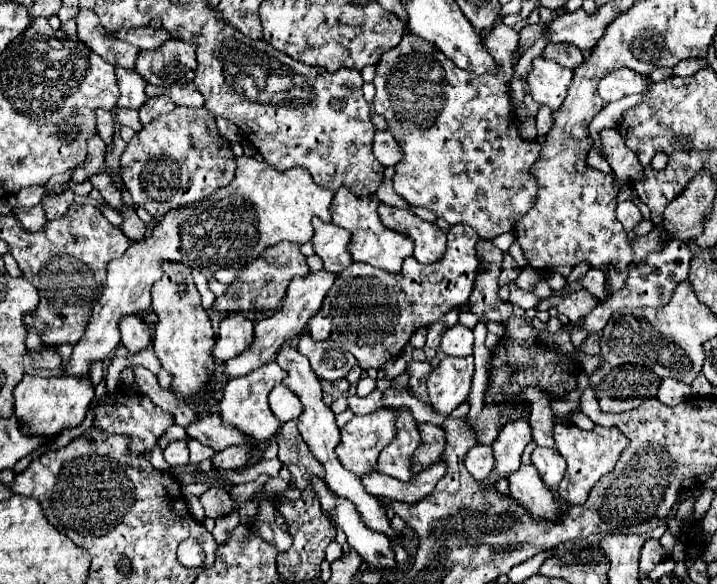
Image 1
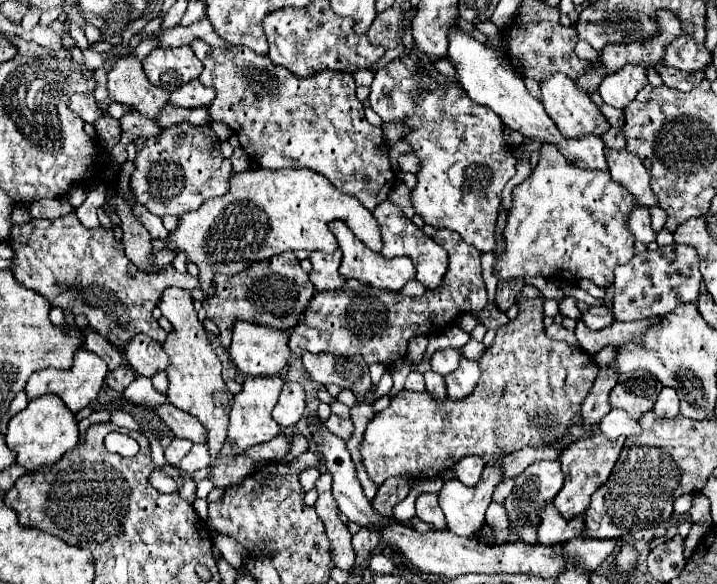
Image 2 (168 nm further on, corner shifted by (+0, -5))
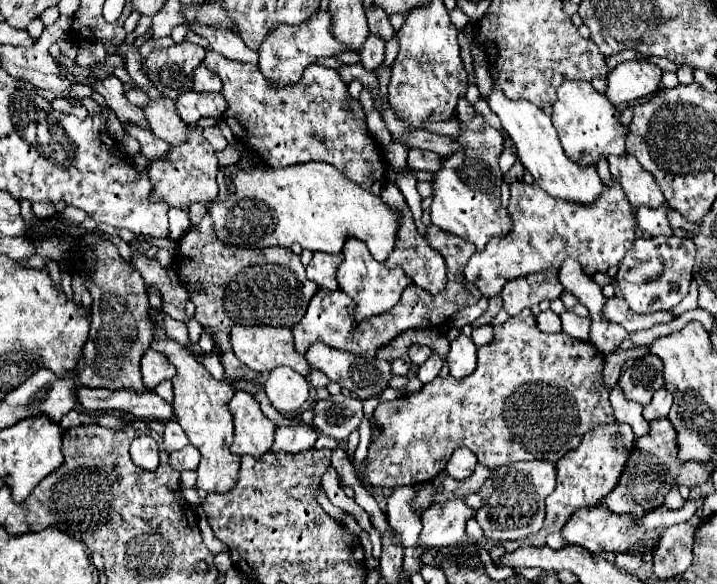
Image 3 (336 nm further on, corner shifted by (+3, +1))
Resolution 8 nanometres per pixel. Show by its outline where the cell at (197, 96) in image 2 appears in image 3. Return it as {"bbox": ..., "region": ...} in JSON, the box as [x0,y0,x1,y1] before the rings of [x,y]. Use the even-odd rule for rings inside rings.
{"bbox":[192,65,222,93],"region":[[[200,65],[196,71],[194,71],[194,75],[192,75],[192,81],[194,81],[194,91],[196,93],[202,93],[202,91],[220,91],[220,87],[222,87],[222,83],[220,83],[220,77],[214,73],[214,71],[210,71],[208,67],[204,67],[204,65]]]}

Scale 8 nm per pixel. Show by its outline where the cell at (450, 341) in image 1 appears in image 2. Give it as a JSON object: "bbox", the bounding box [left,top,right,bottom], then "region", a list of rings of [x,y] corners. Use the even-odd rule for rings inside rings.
{"bbox":[431,349,461,375],"region":[[[439,349],[431,357],[431,371],[439,373],[439,375],[447,375],[457,369],[459,359],[461,359],[459,349]]]}

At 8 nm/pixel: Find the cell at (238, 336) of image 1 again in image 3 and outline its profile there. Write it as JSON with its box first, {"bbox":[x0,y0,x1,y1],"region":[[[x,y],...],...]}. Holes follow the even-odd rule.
{"bbox":[230,325,310,377],"region":[[[234,325],[230,331],[230,343],[234,349],[234,355],[252,371],[258,373],[270,373],[272,369],[286,365],[292,367],[294,371],[298,371],[300,375],[308,377],[310,367],[308,361],[304,357],[300,357],[294,351],[294,343],[292,343],[292,331],[288,327],[268,327],[268,325],[254,325],[254,327],[246,327],[246,325]]]}

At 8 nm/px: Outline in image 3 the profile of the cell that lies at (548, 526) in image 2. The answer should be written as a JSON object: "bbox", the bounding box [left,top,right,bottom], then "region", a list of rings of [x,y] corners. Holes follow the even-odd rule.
{"bbox":[562,505,660,553],"region":[[[598,505],[592,509],[578,509],[570,521],[562,527],[562,539],[570,545],[580,545],[592,553],[598,551],[636,551],[636,553],[646,553],[652,551],[656,547],[656,539],[660,537],[658,531],[638,531],[638,533],[630,533],[628,529],[636,523],[636,517],[632,515],[614,515],[612,511],[608,511],[606,507]]]}

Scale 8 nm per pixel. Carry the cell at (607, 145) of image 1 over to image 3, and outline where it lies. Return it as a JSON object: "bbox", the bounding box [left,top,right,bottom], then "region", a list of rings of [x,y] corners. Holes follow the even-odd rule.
{"bbox":[608,155,666,207],"region":[[[608,155],[610,173],[620,179],[620,185],[632,207],[660,207],[666,203],[654,177],[644,171],[634,155]]]}

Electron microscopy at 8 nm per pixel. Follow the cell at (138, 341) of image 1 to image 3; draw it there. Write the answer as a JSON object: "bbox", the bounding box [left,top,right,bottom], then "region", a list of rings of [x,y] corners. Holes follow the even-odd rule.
{"bbox":[140,349,176,389],"region":[[[148,349],[140,361],[142,365],[142,379],[146,389],[154,389],[160,381],[172,379],[176,369],[170,365],[168,357],[156,349]]]}

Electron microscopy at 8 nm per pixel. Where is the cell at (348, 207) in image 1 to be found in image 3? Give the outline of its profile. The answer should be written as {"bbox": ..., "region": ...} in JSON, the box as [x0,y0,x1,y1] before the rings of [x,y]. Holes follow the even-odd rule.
{"bbox":[336,237,412,319],"region":[[[354,237],[346,239],[342,253],[344,253],[344,261],[338,267],[336,279],[338,279],[340,289],[356,301],[356,315],[358,315],[358,319],[366,319],[366,317],[390,311],[398,303],[400,293],[412,283],[412,279],[408,279],[404,275],[402,267],[388,269],[384,263],[376,261],[370,255],[368,247],[360,239],[354,239]]]}

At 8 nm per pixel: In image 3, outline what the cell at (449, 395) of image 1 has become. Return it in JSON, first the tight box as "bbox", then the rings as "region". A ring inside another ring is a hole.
{"bbox":[446,335,476,379],"region":[[[458,335],[452,341],[446,361],[450,367],[450,375],[454,379],[464,379],[472,375],[476,369],[476,345],[472,343],[472,339],[466,335]]]}

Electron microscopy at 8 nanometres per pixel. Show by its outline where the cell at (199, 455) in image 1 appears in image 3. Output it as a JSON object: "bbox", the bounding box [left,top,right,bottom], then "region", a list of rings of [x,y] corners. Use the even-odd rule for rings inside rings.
{"bbox":[170,445,200,471],"region":[[[186,445],[180,451],[170,453],[170,467],[178,469],[178,471],[186,471],[186,469],[196,469],[200,463],[200,451],[194,445]]]}

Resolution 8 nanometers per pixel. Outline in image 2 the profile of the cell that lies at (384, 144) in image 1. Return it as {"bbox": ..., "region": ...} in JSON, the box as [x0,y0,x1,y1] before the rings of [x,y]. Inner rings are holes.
{"bbox":[399,153,419,173],"region":[[[405,153],[399,157],[399,169],[407,171],[407,173],[417,173],[419,171],[419,159],[415,157],[415,153]]]}

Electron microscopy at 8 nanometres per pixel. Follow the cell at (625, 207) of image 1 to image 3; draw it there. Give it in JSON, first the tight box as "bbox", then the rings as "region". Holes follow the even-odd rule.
{"bbox":[636,205,672,237],"region":[[[668,205],[664,207],[658,207],[658,209],[650,209],[650,207],[638,207],[638,213],[636,213],[636,221],[638,221],[638,227],[656,237],[656,235],[672,235],[672,229],[668,225],[668,219],[666,219],[666,213],[668,213]]]}

